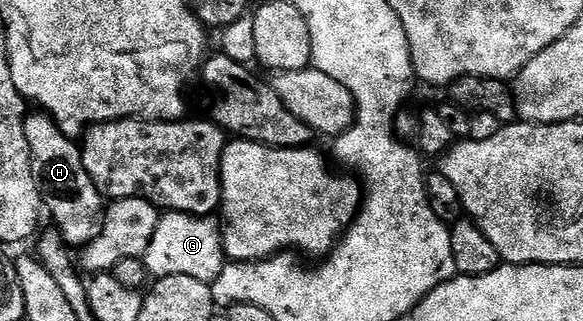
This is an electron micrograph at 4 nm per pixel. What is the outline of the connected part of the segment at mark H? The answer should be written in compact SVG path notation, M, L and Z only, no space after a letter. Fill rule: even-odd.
M34 111L31 117L29 114L25 118L24 139L30 148L32 179L42 196L45 212L54 216L53 224L67 246L89 245L102 224L104 198L84 167L79 142L66 137L54 120L42 111Z

